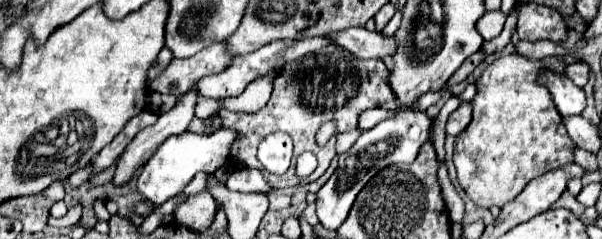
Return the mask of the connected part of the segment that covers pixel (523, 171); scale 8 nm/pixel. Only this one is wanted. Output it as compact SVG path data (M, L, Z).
M516 54L496 59L476 79L478 93L472 99L474 115L470 125L456 137L454 165L458 173L458 183L478 207L484 207L484 209L490 209L492 205L502 207L504 203L510 203L512 199L516 199L520 191L526 187L526 183L532 181L534 177L540 177L546 171L552 171L564 163L574 161L574 153L572 153L574 143L568 137L566 127L562 125L562 117L556 111L556 105L552 103L548 89L536 83L538 69L554 69L554 71L560 71L560 75L566 75L565 68L566 64L559 56L548 56L536 60Z

